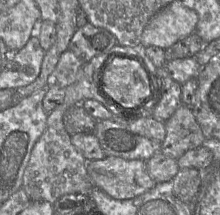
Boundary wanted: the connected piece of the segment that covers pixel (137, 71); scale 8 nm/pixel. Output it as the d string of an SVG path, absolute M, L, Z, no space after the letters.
M116 56L107 66L104 76L100 71L100 86L126 109L140 107L153 98L144 64L128 57Z

